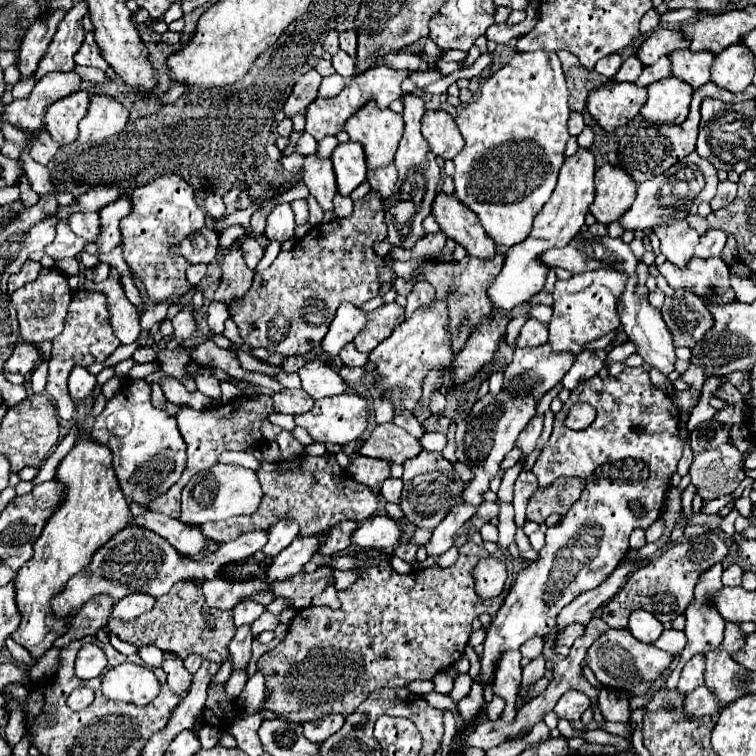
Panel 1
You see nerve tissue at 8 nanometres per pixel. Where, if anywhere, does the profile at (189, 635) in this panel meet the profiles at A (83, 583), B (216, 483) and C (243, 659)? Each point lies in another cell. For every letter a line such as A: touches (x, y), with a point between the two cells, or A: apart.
A: touches (176, 583)
B: apart
C: touches (230, 641)

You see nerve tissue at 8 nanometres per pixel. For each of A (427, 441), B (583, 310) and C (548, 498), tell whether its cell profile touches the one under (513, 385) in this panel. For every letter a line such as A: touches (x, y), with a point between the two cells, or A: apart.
A: apart
B: touches (559, 353)
C: apart

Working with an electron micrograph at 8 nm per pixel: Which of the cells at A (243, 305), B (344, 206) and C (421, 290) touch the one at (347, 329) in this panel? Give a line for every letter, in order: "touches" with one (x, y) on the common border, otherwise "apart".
A: touches (334, 316)
B: apart
C: apart

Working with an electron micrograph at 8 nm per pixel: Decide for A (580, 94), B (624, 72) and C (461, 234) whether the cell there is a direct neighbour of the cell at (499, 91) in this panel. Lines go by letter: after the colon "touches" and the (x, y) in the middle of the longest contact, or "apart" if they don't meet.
A: touches (565, 80)
B: apart
C: touches (475, 216)

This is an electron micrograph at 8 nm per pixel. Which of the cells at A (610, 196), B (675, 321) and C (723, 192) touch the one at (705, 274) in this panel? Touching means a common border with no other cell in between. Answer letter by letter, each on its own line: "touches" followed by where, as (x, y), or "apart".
A: apart
B: touches (692, 293)
C: apart

